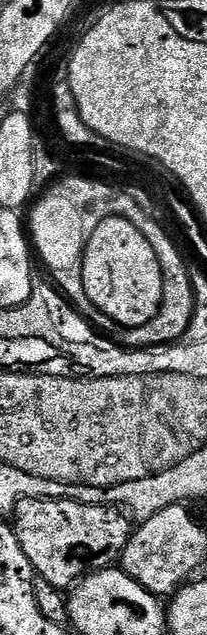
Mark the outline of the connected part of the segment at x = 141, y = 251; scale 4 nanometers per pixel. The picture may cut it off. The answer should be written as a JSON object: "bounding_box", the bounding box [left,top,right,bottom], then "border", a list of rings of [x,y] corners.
{"bounding_box":[79,217,164,329],"border":[[[108,217],[95,227],[79,268],[93,309],[106,313],[117,327],[138,329],[148,326],[160,314],[164,299],[161,259],[148,239],[127,218]]]}

